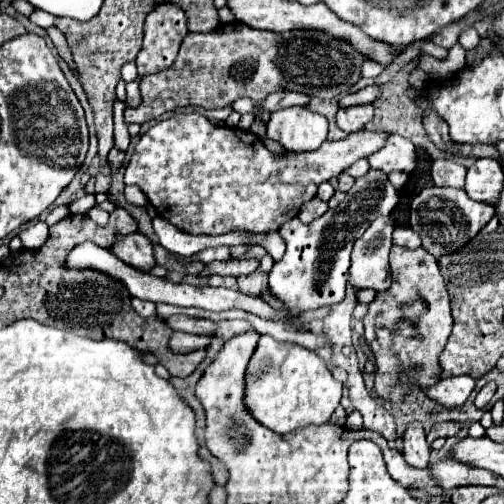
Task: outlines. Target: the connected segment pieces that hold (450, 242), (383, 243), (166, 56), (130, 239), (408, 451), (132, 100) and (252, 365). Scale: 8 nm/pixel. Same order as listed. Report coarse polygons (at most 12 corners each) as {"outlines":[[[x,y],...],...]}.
{"outlines":[[[422,189],[410,227],[440,259],[466,245],[494,207],[464,189]],[[378,217],[354,241],[354,289],[386,291],[396,223]],[[164,3],[146,17],[140,77],[174,63],[186,13]],[[142,233],[120,237],[110,251],[126,265],[150,271],[154,245]],[[420,423],[408,425],[402,455],[408,465],[426,469],[430,445]],[[128,83],[126,105],[136,107],[140,103],[140,83]],[[262,335],[246,411],[286,435],[322,425],[342,397],[328,365]]]}

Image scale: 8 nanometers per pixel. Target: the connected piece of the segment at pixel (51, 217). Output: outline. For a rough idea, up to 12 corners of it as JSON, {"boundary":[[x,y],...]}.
{"boundary":[[60,205],[49,213],[50,227],[68,215],[69,206]]}

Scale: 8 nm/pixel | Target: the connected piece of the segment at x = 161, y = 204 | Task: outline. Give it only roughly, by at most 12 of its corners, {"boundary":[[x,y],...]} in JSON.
{"boundary":[[178,113],[124,183],[182,231],[268,233],[376,153],[360,129],[276,157],[250,131]]}

